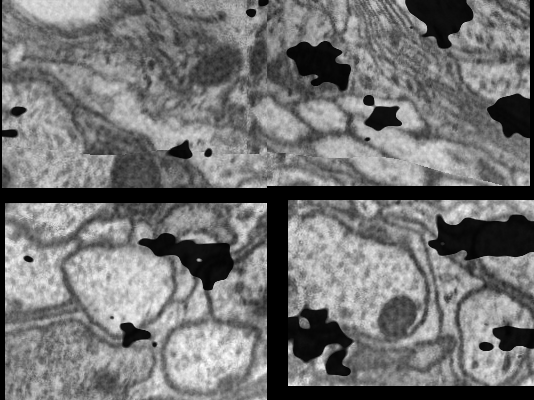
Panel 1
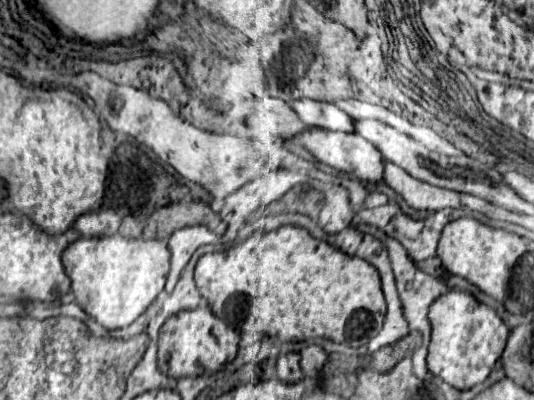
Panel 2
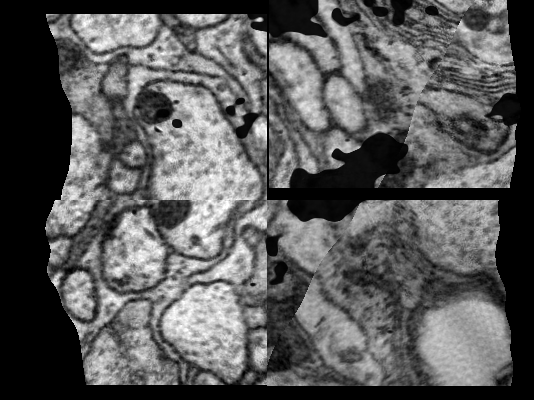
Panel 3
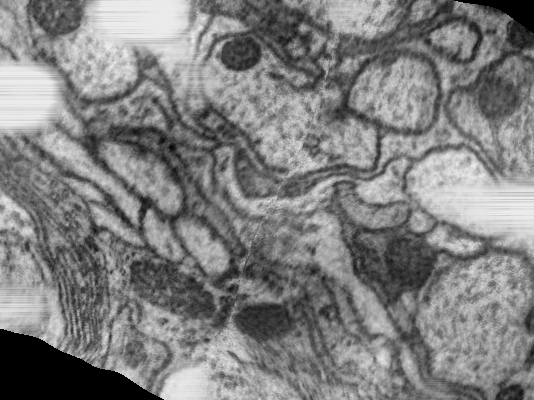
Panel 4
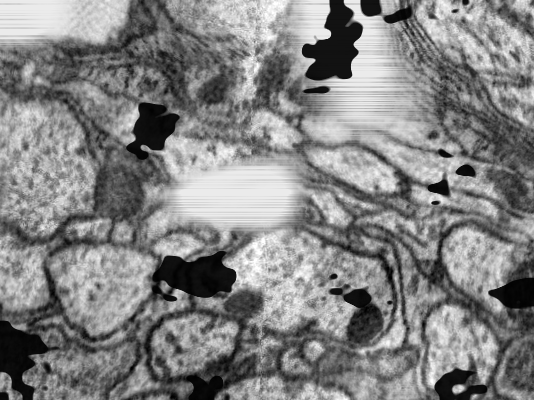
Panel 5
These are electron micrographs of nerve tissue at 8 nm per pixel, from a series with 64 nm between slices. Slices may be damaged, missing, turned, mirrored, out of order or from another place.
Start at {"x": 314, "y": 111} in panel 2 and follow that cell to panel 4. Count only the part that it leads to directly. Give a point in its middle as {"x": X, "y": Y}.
{"x": 161, "y": 237}

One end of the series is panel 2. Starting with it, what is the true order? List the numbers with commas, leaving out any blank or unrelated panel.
2, 3, 5, 1, 4

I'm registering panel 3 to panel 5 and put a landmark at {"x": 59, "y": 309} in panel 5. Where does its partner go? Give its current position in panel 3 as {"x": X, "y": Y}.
{"x": 191, "y": 368}

